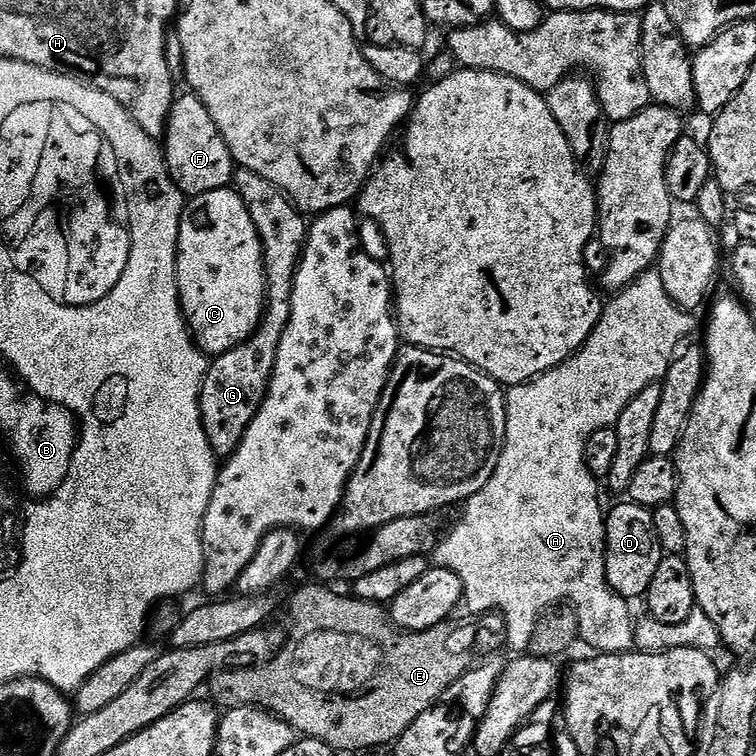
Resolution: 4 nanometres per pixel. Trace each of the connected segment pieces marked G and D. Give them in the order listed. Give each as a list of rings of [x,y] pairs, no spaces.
[[[237,167],[234,172],[234,190],[240,196],[250,214],[250,222],[254,222],[256,233],[260,239],[260,250],[264,257],[264,314],[256,333],[249,340],[226,350],[209,363],[208,373],[200,387],[200,417],[206,438],[217,457],[227,458],[240,445],[242,434],[246,432],[254,414],[260,409],[264,395],[268,393],[268,380],[272,377],[274,362],[277,358],[278,342],[290,320],[290,302],[292,301],[292,282],[296,277],[296,267],[300,265],[300,256],[304,253],[304,243],[310,227],[305,213],[299,212],[284,193],[279,192],[266,178],[254,174],[250,170]]]
[[[623,503],[613,512],[609,511],[604,522],[604,580],[625,600],[635,602],[647,593],[657,566],[658,545],[653,509],[643,508],[641,504]]]

